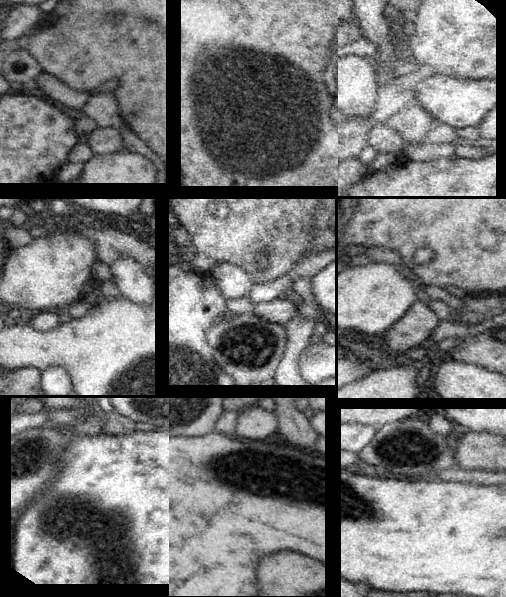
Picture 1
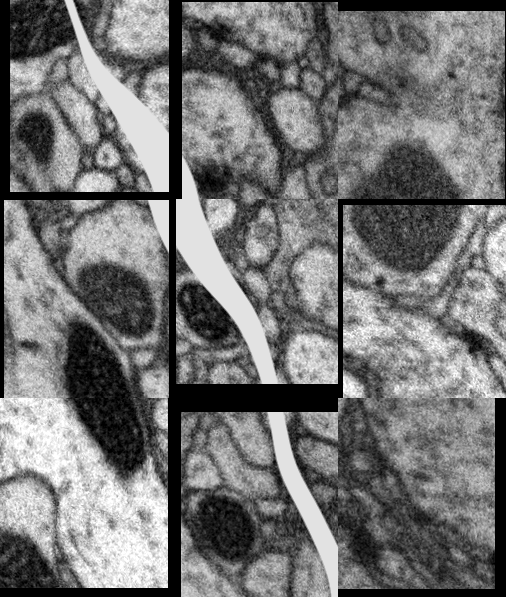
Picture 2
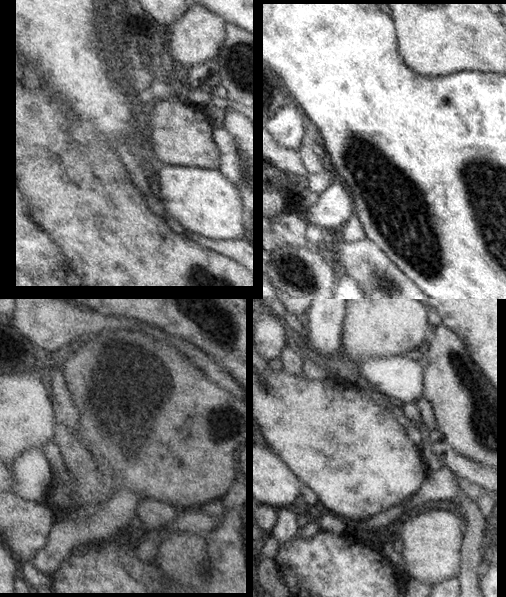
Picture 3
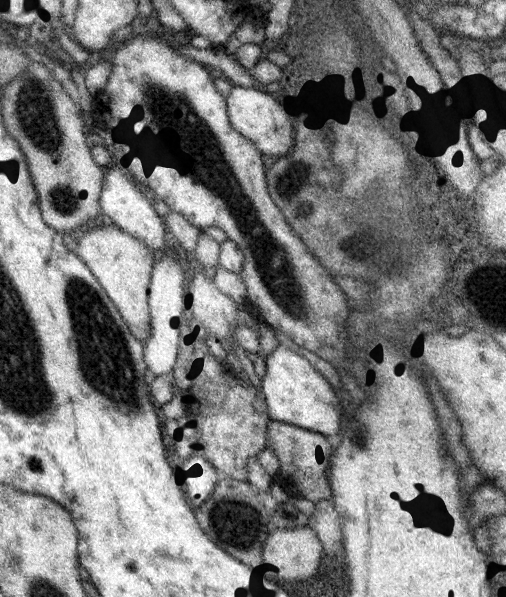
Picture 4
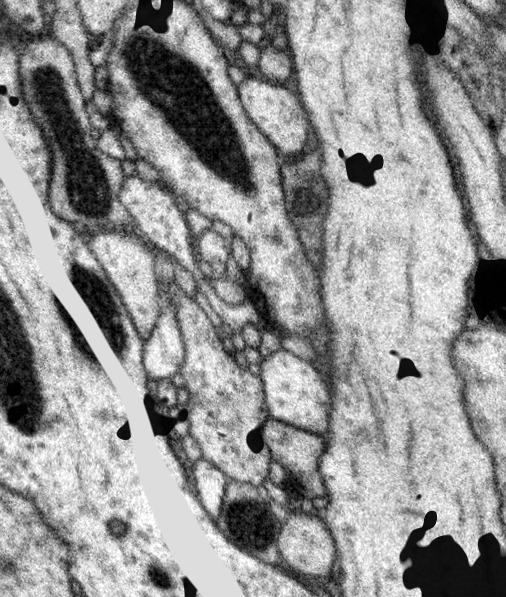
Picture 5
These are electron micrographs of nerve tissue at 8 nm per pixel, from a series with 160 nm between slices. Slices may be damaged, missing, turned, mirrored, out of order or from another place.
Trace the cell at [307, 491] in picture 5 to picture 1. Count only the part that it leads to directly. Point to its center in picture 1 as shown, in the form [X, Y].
[414, 330]

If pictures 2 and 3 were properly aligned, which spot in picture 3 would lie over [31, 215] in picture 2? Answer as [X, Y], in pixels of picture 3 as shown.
[469, 348]

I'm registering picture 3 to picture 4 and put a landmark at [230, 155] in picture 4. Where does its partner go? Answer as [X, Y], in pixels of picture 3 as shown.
[292, 436]

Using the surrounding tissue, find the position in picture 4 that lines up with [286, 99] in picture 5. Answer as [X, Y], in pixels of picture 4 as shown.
[273, 106]

